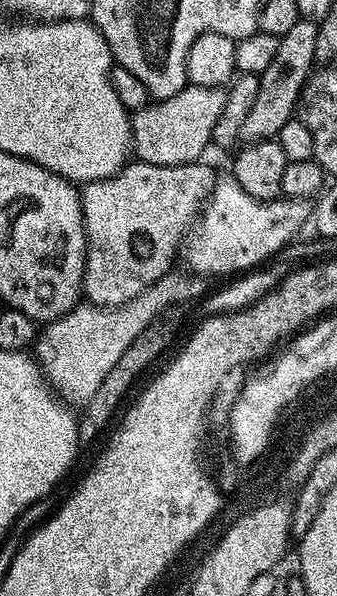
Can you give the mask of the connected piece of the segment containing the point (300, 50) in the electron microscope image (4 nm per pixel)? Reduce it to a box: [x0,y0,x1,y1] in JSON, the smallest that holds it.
[240,18,318,142]

